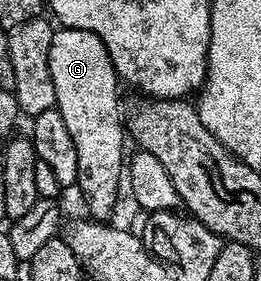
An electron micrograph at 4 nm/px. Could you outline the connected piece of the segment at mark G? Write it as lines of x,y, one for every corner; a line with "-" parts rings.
60,28
55,31
50,40
50,76
54,80
54,96
56,97
56,111
62,116
62,120
66,120
66,129
70,131
70,137
74,139
74,152
78,152
78,176
76,177
76,186
78,190
84,193
84,202
88,205
88,210
93,219
108,220
112,214
112,209
116,206
116,197
120,194
120,186
122,190
122,175
126,170
126,153
124,154
124,138
126,142
126,126
122,121
122,106
120,110
120,94
116,91
118,87
118,79
116,77
116,69
110,60
110,52
106,48
106,44
102,44
102,40
98,36
94,36
94,32
89,30
69,30

